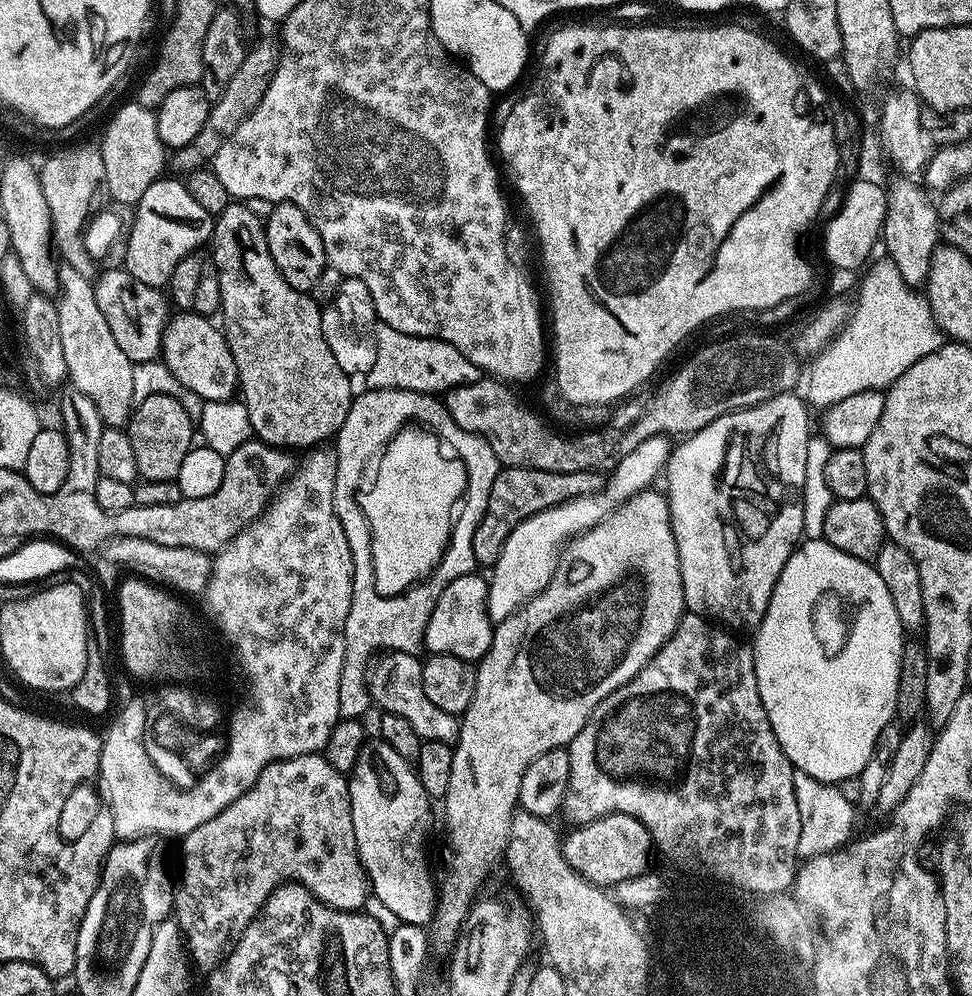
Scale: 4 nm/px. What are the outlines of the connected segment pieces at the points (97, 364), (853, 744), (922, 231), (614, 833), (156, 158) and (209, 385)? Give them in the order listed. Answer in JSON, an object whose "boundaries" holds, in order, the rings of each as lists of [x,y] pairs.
{"boundaries":[[[[65,265],[59,273],[60,299],[62,298],[62,300],[56,309],[69,381],[71,384],[73,383],[75,391],[83,393],[85,399],[93,404],[105,427],[123,427],[131,415],[134,404],[132,392],[133,361],[114,340],[106,318],[103,317],[98,308],[93,283],[68,265]]],[[[805,539],[796,551],[782,566],[782,574],[778,574],[778,582],[770,594],[770,602],[766,606],[766,614],[759,628],[755,629],[756,644],[751,645],[754,658],[754,674],[758,678],[758,694],[762,698],[762,706],[770,718],[770,726],[786,754],[790,758],[793,769],[806,772],[825,780],[827,784],[836,784],[859,777],[866,762],[872,759],[878,738],[884,728],[893,723],[896,714],[896,695],[898,694],[898,674],[902,666],[902,650],[906,643],[906,633],[898,618],[898,610],[894,610],[894,602],[890,599],[890,590],[886,590],[886,582],[882,582],[882,574],[867,560],[859,560],[834,546],[826,539]]],[[[904,174],[897,175],[897,177],[897,180],[892,185],[887,185],[886,188],[888,205],[886,206],[882,244],[888,247],[887,255],[895,261],[904,279],[913,286],[920,286],[927,281],[928,259],[941,239],[940,228],[936,225],[938,208],[934,200],[927,196],[929,193],[915,184],[915,179]]],[[[615,812],[613,816],[583,824],[572,832],[568,841],[566,838],[562,844],[566,862],[581,879],[588,880],[596,887],[607,889],[608,884],[621,886],[649,871],[648,855],[654,852],[654,841],[648,827],[633,816]]],[[[135,102],[122,105],[109,118],[108,125],[104,128],[104,137],[98,141],[98,147],[102,154],[102,162],[104,163],[106,192],[109,192],[120,204],[136,205],[142,198],[142,194],[146,194],[146,190],[150,190],[150,186],[154,181],[161,179],[165,175],[164,164],[166,168],[166,156],[164,160],[164,155],[166,155],[166,149],[162,138],[158,134],[156,114],[153,109],[144,108],[141,104]]],[[[180,310],[162,329],[162,353],[168,372],[188,392],[201,396],[201,401],[231,400],[238,388],[234,358],[224,340],[223,331],[216,328],[196,310]]]]}

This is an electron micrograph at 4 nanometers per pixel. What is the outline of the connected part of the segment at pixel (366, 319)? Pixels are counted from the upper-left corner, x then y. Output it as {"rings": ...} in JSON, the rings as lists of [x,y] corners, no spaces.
{"rings":[[[357,276],[343,277],[328,307],[322,312],[326,346],[330,346],[330,354],[334,354],[338,366],[342,366],[347,376],[363,377],[374,366],[376,337],[373,332],[378,324],[374,298],[366,282],[362,282],[362,278]]]}

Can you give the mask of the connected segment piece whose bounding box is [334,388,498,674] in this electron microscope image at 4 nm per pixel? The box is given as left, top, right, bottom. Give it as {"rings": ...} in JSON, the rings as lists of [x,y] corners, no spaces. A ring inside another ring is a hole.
{"rings":[[[365,389],[366,392],[357,393],[345,409],[343,418],[339,421],[340,433],[336,436],[334,451],[338,458],[338,478],[336,491],[342,501],[336,505],[336,517],[342,522],[342,530],[346,534],[346,542],[350,542],[352,551],[352,601],[346,614],[344,623],[344,647],[346,659],[344,662],[345,673],[352,674],[360,668],[360,652],[368,652],[371,648],[384,648],[380,650],[416,650],[424,642],[424,631],[430,622],[430,614],[446,586],[454,582],[454,578],[473,575],[478,565],[474,554],[474,534],[476,533],[476,516],[468,516],[468,524],[462,524],[453,518],[450,522],[450,544],[444,547],[435,565],[417,578],[413,583],[408,583],[396,593],[383,594],[376,584],[374,567],[376,559],[374,553],[374,534],[364,519],[363,508],[357,500],[358,490],[347,486],[348,472],[356,471],[362,464],[364,453],[372,453],[379,458],[385,458],[393,436],[401,429],[405,422],[412,416],[408,406],[416,399],[416,412],[421,423],[430,429],[446,445],[447,451],[460,460],[465,466],[468,484],[460,501],[455,507],[455,515],[472,508],[472,512],[480,512],[480,504],[484,504],[484,492],[490,492],[498,471],[497,461],[494,459],[487,442],[476,432],[462,430],[452,420],[452,414],[443,403],[440,404],[435,395],[417,395],[409,389]],[[364,428],[372,428],[364,436]]]}

